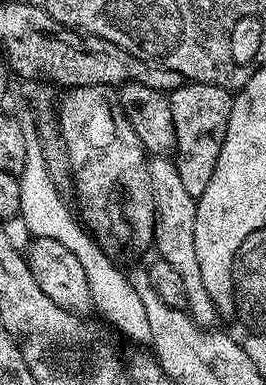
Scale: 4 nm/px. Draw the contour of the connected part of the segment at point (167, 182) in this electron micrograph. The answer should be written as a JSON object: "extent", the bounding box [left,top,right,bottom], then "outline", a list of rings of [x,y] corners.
{"extent":[148,156,214,327],"outline":[[[154,156],[149,159],[148,169],[150,172],[150,189],[154,192],[154,241],[152,243],[153,249],[156,251],[158,249],[157,257],[161,261],[172,264],[172,268],[176,268],[176,272],[180,272],[180,276],[184,276],[184,292],[186,293],[186,310],[188,311],[191,318],[198,323],[199,326],[209,327],[210,322],[214,318],[214,302],[210,299],[210,292],[206,288],[205,282],[202,280],[204,278],[204,271],[200,268],[200,260],[196,260],[196,208],[198,203],[192,196],[188,196],[188,192],[184,188],[184,183],[180,180],[180,172],[178,171],[177,165],[169,157],[166,156]]]}

